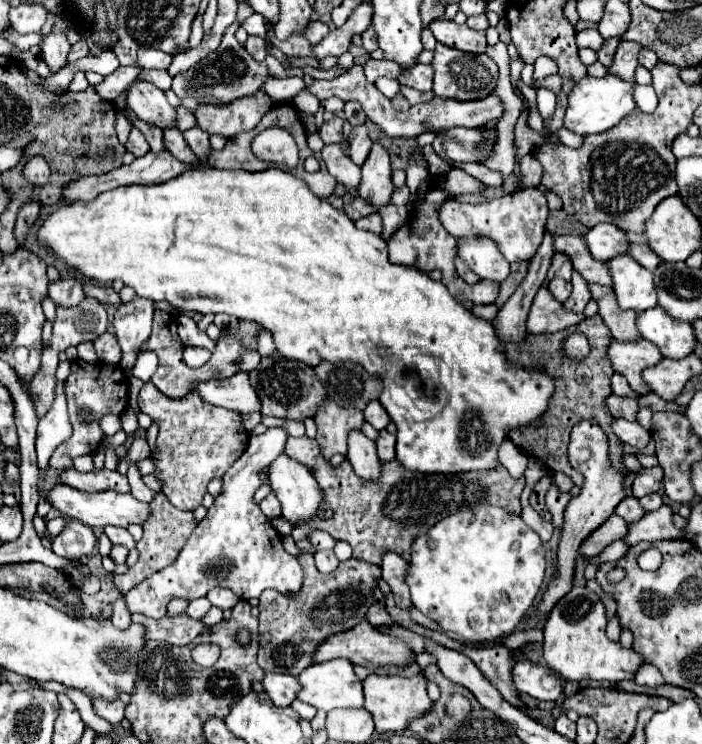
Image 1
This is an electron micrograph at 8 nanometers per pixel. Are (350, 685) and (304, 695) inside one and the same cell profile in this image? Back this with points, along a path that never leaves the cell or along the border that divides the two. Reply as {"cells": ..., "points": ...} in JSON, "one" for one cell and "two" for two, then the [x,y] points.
{"cells":"one","points":[[343,684]]}

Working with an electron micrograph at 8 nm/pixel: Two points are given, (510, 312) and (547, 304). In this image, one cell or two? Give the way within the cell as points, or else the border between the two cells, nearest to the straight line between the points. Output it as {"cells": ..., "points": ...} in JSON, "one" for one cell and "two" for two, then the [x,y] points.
{"cells":"two","points":[[528,336],[526,322],[529,309],[537,291],[542,287]]}

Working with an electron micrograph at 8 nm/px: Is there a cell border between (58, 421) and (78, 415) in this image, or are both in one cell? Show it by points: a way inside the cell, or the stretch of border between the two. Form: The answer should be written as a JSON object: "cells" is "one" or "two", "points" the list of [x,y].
{"cells":"two","points":[[49,466],[49,459],[55,452],[55,449],[72,435],[64,382]]}

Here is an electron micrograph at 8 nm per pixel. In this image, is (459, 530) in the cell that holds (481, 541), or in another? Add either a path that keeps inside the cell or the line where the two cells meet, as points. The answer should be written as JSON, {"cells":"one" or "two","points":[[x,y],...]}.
{"cells":"one","points":[[470,535]]}

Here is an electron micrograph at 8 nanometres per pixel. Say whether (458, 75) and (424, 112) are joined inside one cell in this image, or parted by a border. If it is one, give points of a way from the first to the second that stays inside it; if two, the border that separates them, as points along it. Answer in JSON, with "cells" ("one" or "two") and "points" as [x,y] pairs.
{"cells":"two","points":[[435,96],[442,97],[443,99],[456,99],[458,102],[468,102],[475,99],[484,99],[493,94]]}

